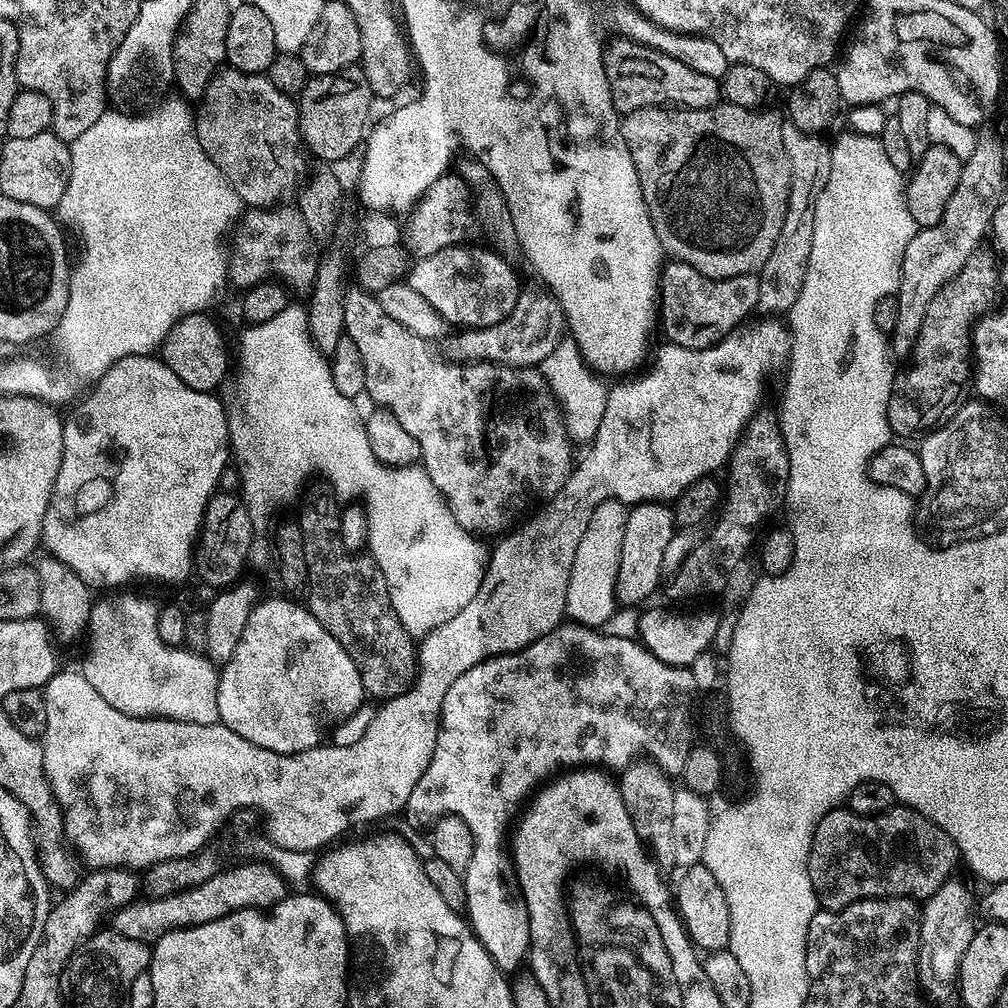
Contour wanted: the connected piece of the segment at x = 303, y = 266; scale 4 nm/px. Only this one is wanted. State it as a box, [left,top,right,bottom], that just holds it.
[194,66,317,293]

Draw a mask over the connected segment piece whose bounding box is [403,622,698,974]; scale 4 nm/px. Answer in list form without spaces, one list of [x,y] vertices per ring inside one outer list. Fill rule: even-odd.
[[[564,622],[550,634],[538,638],[538,642],[523,648],[521,652],[511,652],[505,656],[491,656],[489,660],[484,660],[478,666],[466,670],[466,674],[462,674],[462,678],[458,678],[454,682],[454,686],[450,686],[450,690],[446,690],[446,698],[440,707],[440,729],[434,746],[434,754],[430,758],[430,766],[426,766],[426,774],[422,774],[422,778],[418,778],[418,786],[414,786],[414,794],[410,794],[403,815],[408,816],[408,824],[412,828],[425,827],[424,829],[427,829],[444,816],[457,816],[462,818],[462,822],[466,822],[466,826],[470,826],[470,834],[474,834],[474,858],[470,862],[470,866],[466,866],[466,870],[462,873],[466,886],[464,912],[472,933],[479,938],[484,949],[494,958],[496,965],[505,974],[517,971],[515,968],[519,966],[520,960],[522,964],[527,957],[530,946],[528,911],[516,883],[514,865],[510,859],[509,849],[506,847],[506,836],[504,840],[504,831],[507,830],[508,823],[510,823],[509,828],[513,823],[512,815],[516,811],[518,811],[517,813],[521,811],[520,803],[528,795],[531,797],[541,785],[551,781],[557,774],[563,773],[565,770],[580,770],[585,766],[599,766],[604,770],[613,770],[612,768],[624,770],[637,758],[647,758],[654,762],[663,773],[676,778],[681,775],[688,752],[693,748],[688,744],[688,732],[684,732],[684,720],[688,720],[688,716],[694,710],[692,695],[697,695],[698,692],[690,667],[668,665],[666,662],[660,661],[644,644],[633,640],[627,640],[624,636],[607,636],[604,630],[585,628],[583,624]]]

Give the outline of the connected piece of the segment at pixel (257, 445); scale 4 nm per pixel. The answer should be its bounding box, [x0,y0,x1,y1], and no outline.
[227,306,486,638]

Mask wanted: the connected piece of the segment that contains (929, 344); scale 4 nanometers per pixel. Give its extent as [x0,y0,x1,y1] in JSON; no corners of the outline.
[888,247,1002,438]

